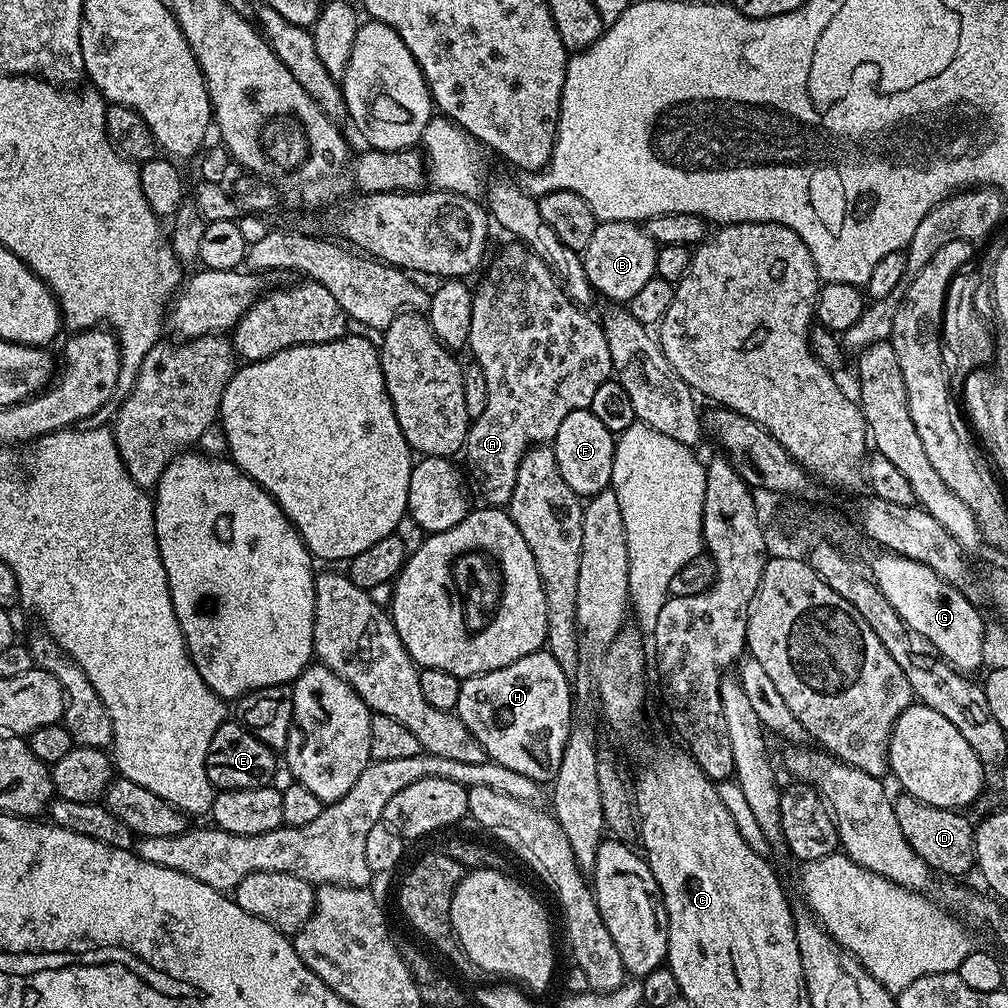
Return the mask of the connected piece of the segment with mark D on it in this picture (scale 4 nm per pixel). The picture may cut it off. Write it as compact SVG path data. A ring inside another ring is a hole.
M907 794L897 795L892 809L910 850L914 850L933 873L940 875L941 872L944 878L964 878L960 876L976 868L976 829L973 821L964 817L963 811L930 806Z

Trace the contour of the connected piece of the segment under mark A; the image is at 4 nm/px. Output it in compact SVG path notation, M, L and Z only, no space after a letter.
M548 265L544 267L544 280L536 280L536 288L544 288L544 296L520 292L516 304L512 304L512 312L500 308L500 304L492 304L496 296L473 293L477 300L484 300L484 308L471 306L468 348L473 361L484 372L488 400L482 416L469 425L462 450L476 486L485 498L483 501L493 507L507 505L513 496L518 466L528 449L555 441L558 427L566 415L578 409L589 409L598 386L613 373L610 348L601 323L564 294Z

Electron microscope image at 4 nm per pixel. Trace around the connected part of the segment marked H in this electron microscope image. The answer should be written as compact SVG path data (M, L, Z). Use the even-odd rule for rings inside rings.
M541 650L534 654L526 654L526 658L518 658L518 662L514 662L505 668L490 670L477 676L461 679L460 693L458 694L458 702L454 711L460 717L460 721L466 726L466 730L470 730L472 737L480 743L485 757L491 763L506 766L506 770L514 770L514 774L526 774L526 778L537 782L551 782L558 774L558 766L562 766L562 754L566 750L568 735L574 723L574 715L572 716L572 688L568 684L571 684L570 677L564 673L562 666L558 666L558 662L554 662L554 658L547 650Z

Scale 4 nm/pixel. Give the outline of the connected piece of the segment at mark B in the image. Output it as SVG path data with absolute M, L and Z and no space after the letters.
M605 220L597 223L594 235L584 247L582 257L586 270L586 278L597 293L606 296L612 302L626 302L650 282L650 278L656 275L656 250L658 245L650 238L650 234L635 220Z

